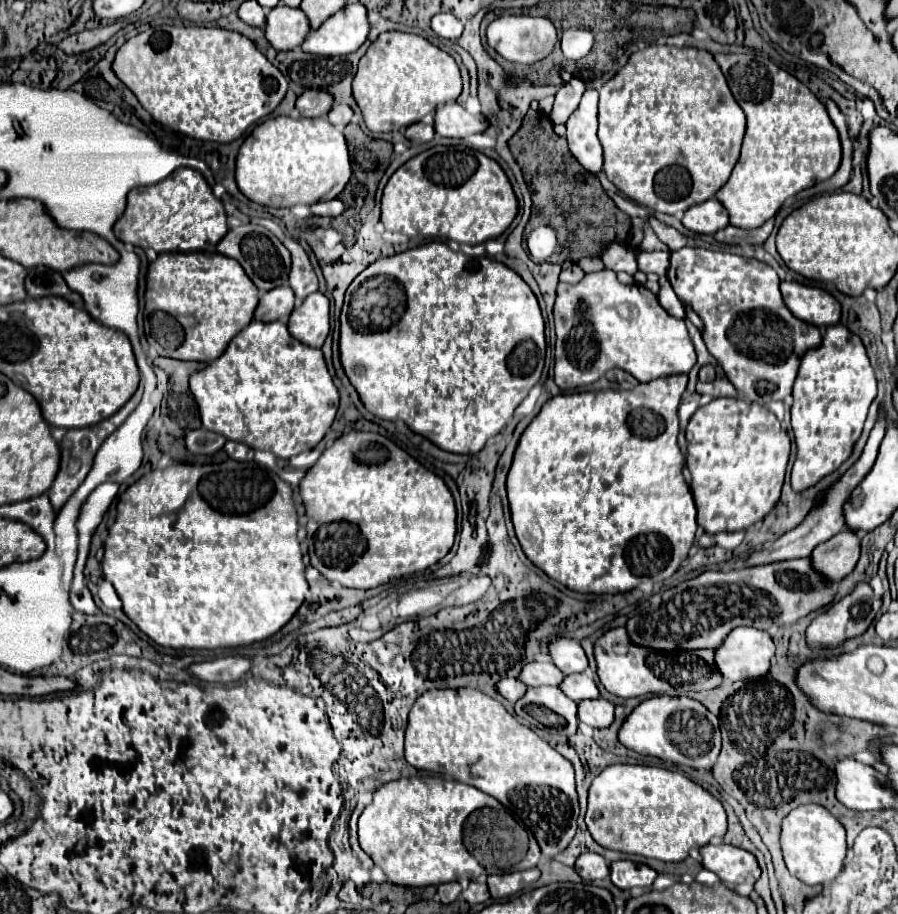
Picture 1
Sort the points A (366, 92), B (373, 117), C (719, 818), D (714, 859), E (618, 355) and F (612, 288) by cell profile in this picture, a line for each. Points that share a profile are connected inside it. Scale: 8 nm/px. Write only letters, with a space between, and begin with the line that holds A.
A B
C
D
E F

